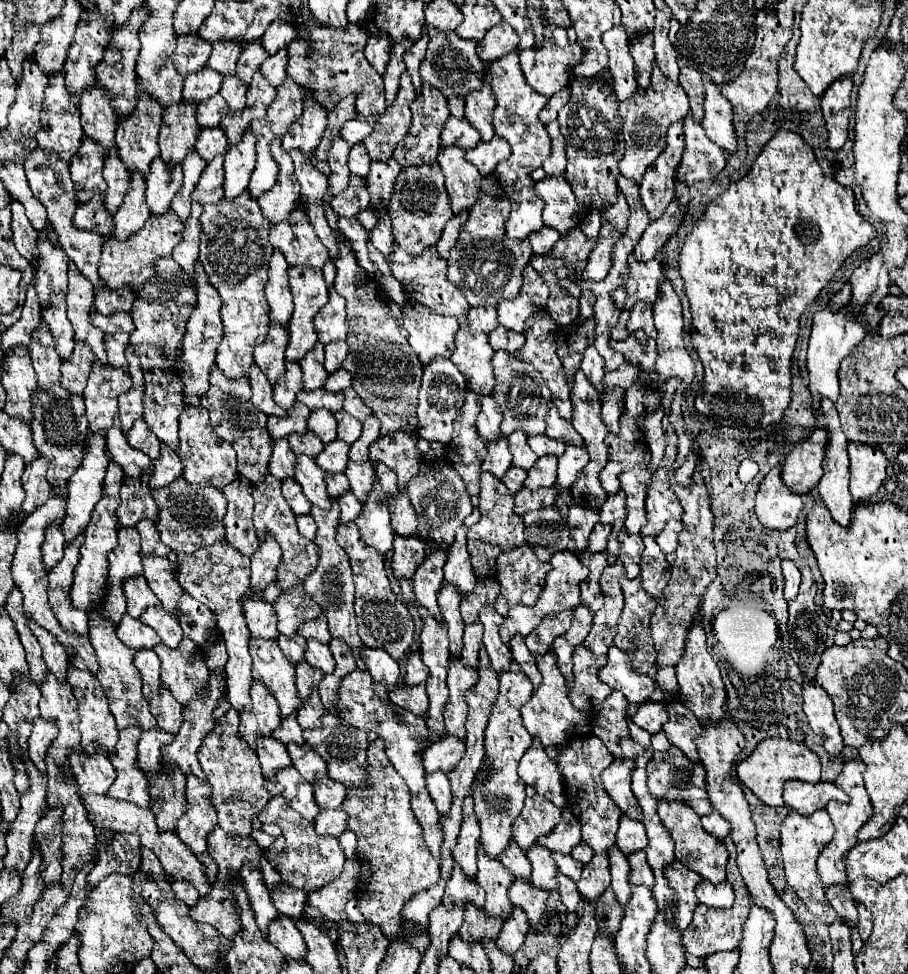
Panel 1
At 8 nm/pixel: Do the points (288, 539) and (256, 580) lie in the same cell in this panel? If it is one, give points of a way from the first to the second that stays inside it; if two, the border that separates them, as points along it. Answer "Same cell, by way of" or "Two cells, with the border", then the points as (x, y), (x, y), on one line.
Two cells, with the border (259, 538), (265, 537), (266, 535), (271, 535), (279, 543), (279, 546), (281, 547), (282, 558), (280, 567), (278, 567), (277, 570), (276, 580)

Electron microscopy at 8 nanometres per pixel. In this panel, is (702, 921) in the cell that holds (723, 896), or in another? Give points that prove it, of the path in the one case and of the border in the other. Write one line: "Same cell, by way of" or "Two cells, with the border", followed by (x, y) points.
Two cells, with the border (700, 905), (707, 905), (708, 907), (716, 909), (733, 908), (735, 901), (734, 888), (730, 882), (727, 882), (726, 879)

